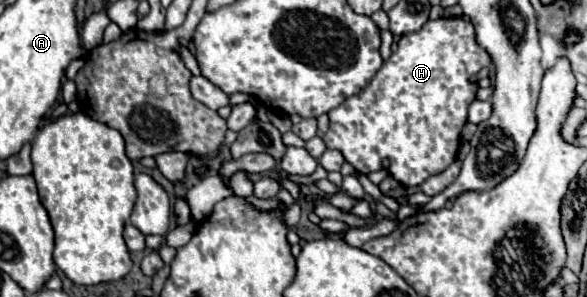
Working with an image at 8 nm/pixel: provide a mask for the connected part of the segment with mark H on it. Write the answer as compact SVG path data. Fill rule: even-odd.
M463 17L429 19L421 31L403 35L391 53L389 61L381 65L375 77L357 93L345 99L339 107L329 111L329 131L323 135L327 149L343 153L359 173L381 169L381 161L389 159L389 173L405 187L421 185L427 177L447 169L461 145L461 127L467 123L467 109L475 101L477 85L469 81L479 69L491 65L489 55L473 43L473 25Z

